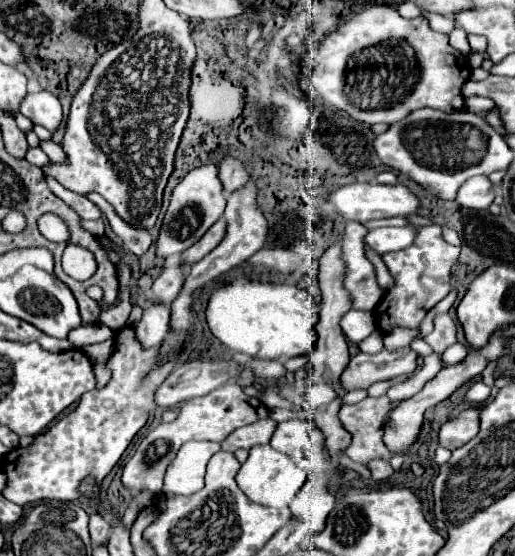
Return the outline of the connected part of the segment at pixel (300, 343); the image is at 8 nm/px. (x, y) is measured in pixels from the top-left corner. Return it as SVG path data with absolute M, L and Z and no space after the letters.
M237 278L213 290L205 316L209 330L217 340L235 352L243 352L253 358L277 360L311 354L317 342L315 326L319 322L319 306L307 290L295 284Z

